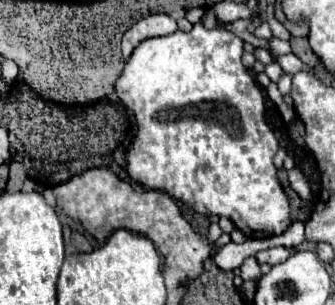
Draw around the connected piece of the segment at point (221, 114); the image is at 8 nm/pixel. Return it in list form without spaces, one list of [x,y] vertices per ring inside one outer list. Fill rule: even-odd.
[[[201,22],[191,32],[147,38],[133,50],[115,82],[119,100],[135,114],[137,134],[125,152],[127,174],[153,190],[165,190],[199,214],[227,216],[247,238],[283,234],[289,224],[289,200],[277,180],[273,156],[279,142],[265,122],[265,100],[253,76],[241,64],[243,40],[229,30],[205,30]]]

